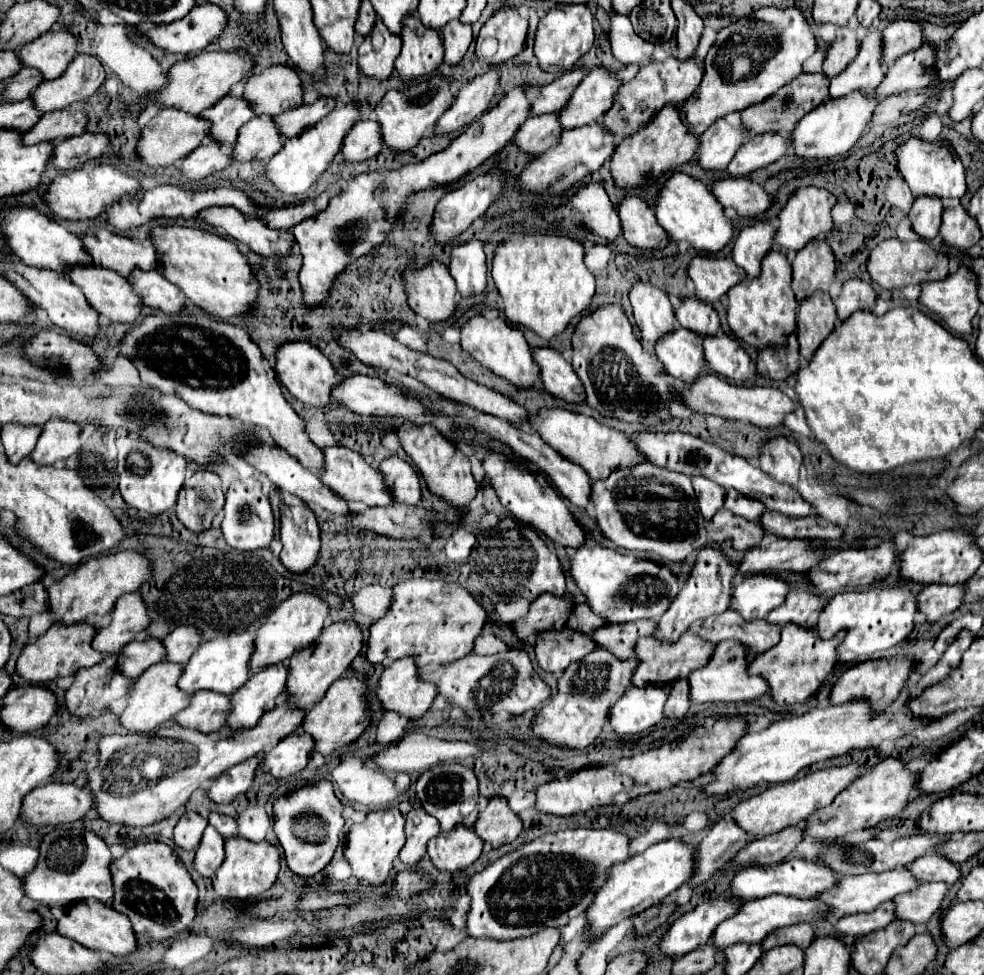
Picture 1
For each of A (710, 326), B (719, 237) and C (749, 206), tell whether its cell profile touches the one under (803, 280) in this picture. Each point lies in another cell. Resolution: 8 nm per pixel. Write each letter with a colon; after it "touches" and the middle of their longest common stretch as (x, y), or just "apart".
A: apart
B: apart
C: apart

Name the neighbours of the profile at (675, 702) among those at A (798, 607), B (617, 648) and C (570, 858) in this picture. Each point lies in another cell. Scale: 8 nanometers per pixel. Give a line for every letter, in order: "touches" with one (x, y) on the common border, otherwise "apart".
A: apart
B: apart
C: apart

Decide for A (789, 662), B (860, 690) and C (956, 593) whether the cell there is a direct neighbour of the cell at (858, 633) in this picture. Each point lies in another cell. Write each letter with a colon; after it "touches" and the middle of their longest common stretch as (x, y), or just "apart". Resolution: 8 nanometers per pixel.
A: touches (832, 637)
B: touches (868, 658)
C: touches (917, 602)

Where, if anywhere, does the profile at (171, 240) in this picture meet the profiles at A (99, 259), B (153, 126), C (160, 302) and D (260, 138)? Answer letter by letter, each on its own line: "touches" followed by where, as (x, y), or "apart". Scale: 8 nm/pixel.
A: touches (155, 252)
B: apart
C: touches (173, 283)
D: apart

